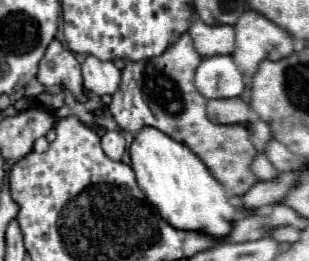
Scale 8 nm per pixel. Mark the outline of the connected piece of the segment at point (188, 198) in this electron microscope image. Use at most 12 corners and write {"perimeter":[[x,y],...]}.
{"perimeter":[[143,127],[129,155],[169,225],[227,235],[237,207],[187,145]]}

